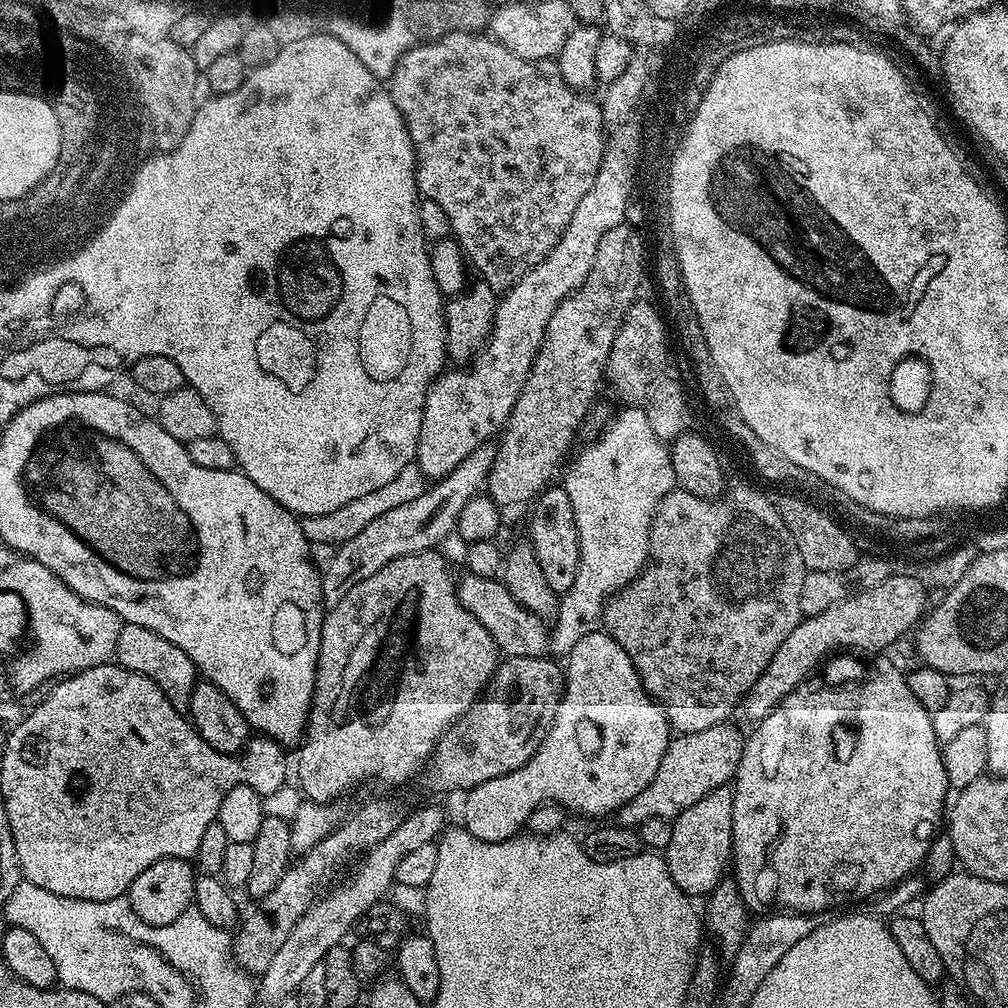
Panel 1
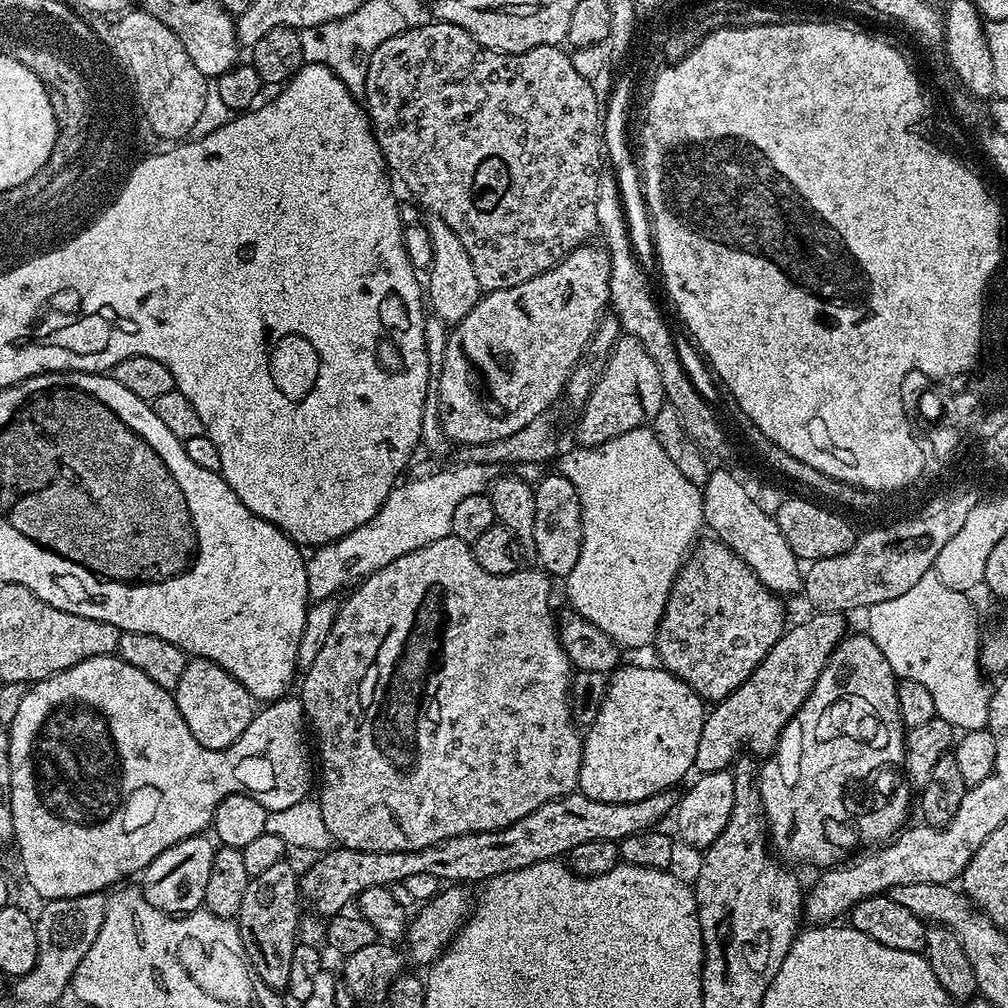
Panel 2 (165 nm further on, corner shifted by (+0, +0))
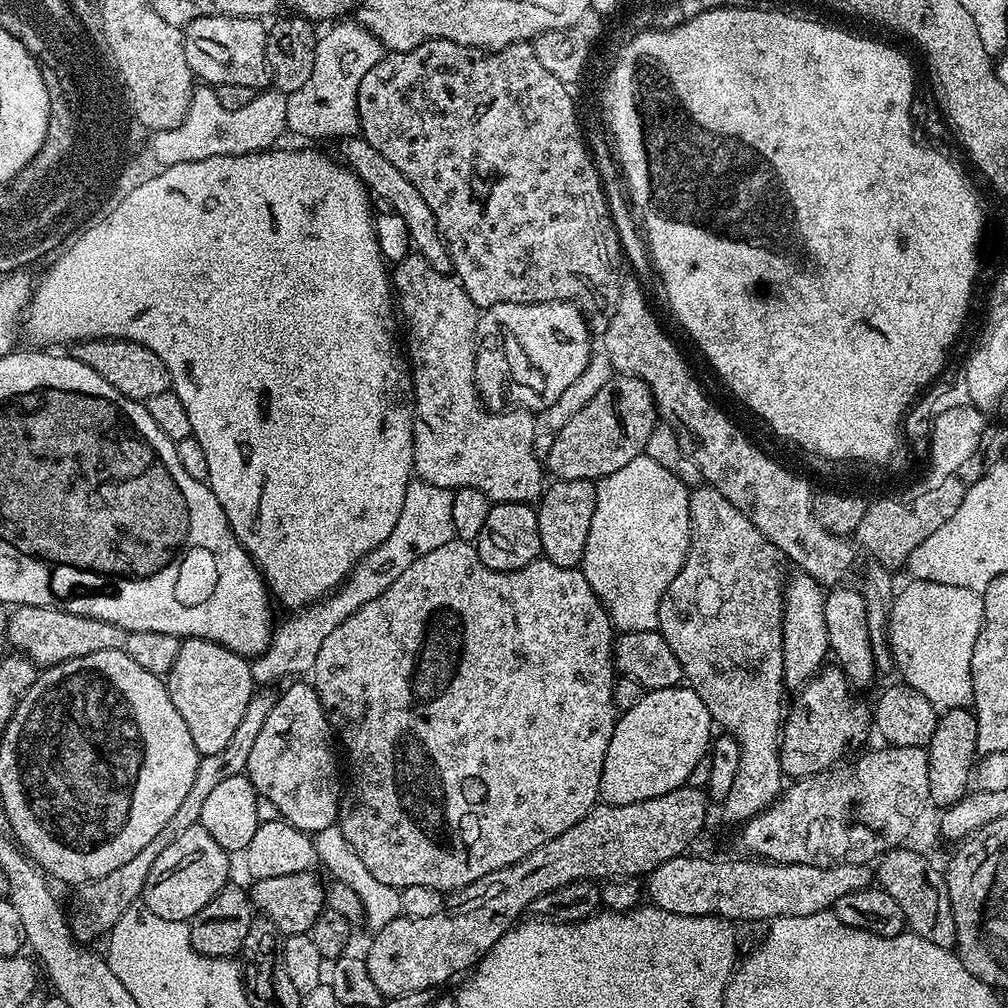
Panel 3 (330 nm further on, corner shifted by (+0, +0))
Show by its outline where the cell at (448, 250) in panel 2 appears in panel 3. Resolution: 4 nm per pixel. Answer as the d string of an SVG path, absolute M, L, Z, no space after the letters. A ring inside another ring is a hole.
M359 135L349 136L339 141L340 147L339 159L343 161L346 167L364 183L373 197L385 200L387 207L393 212L397 212L406 222L406 230L410 230L410 238L415 255L426 258L430 266L439 272L452 272L452 259L448 253L446 242L438 230L438 222L434 218L434 210L426 206L426 201L422 199L422 194L418 194L418 189L411 184L410 178L398 170L398 166L390 163L384 155L378 154L370 142L366 142Z

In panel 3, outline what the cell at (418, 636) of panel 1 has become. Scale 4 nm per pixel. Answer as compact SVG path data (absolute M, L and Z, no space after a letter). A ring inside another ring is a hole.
M455 538L446 542L446 546L438 546L438 550L430 550L430 554L422 554L422 558L418 558L418 562L414 562L414 566L406 566L406 570L402 570L402 575L393 584L386 586L386 590L382 590L382 594L378 594L378 598L374 598L374 602L366 602L366 606L362 606L354 614L350 614L350 618L346 618L342 622L342 626L334 626L334 630L330 630L330 634L326 634L326 642L322 642L322 650L318 650L318 658L314 658L310 683L316 689L318 698L324 707L324 713L332 723L333 733L338 737L342 748L342 743L344 743L344 748L348 751L348 764L352 767L352 773L349 776L347 773L346 776L346 791L340 801L338 826L342 830L342 834L346 834L346 842L350 842L350 846L354 846L358 858L362 858L366 870L370 870L370 874L374 874L374 878L378 878L378 882L397 890L406 886L428 886L438 890L441 894L448 894L453 890L459 890L478 882L478 878L482 878L494 870L502 870L506 866L516 864L522 858L526 858L526 854L538 850L538 846L542 846L547 840L558 838L558 834L570 830L570 826L582 822L582 818L586 818L588 811L595 808L601 799L602 762L606 762L606 746L610 746L610 738L614 734L614 726L618 719L618 709L614 702L614 686L618 679L618 671L613 664L613 643L612 620L608 616L607 610L604 609L604 603L594 594L594 590L590 590L590 582L586 582L580 568L554 566L554 562L541 558L513 572L495 572L485 566L482 558L478 558L475 543Z

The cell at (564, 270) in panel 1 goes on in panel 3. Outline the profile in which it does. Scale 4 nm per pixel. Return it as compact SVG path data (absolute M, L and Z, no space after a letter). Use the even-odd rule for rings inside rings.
M570 300L541 304L502 302L483 309L480 321L476 323L476 389L481 402L489 410L545 412L558 402L561 394L573 384L574 378L586 370L588 360L594 354L591 338L588 321L580 307Z

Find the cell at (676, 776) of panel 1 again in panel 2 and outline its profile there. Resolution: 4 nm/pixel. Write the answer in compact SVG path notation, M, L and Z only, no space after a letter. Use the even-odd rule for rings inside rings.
M577 790L568 796L563 796L557 800L546 802L538 806L526 818L518 818L510 826L502 830L493 832L471 832L462 834L454 838L446 838L434 846L426 846L422 850L406 850L405 852L367 852L366 850L350 850L339 846L323 853L305 872L300 876L300 891L303 899L312 903L312 908L323 918L331 918L337 914L343 913L348 903L355 901L370 886L389 887L403 882L410 878L410 874L434 874L441 882L459 882L464 886L472 886L475 880L487 882L492 880L498 874L506 874L514 870L522 870L526 866L534 866L543 860L554 860L563 857L574 846L581 842L590 842L591 840L615 840L619 842L630 834L647 832L655 829L656 824L664 815L671 813L675 809L678 800L671 791L659 792L650 798L642 798L638 802L629 804L615 804L614 802L598 802L592 800L583 792Z

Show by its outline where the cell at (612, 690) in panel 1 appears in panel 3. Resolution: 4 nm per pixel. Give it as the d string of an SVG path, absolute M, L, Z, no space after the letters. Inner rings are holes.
M677 686L645 691L630 710L620 712L610 746L606 746L606 762L602 762L600 795L605 804L629 804L646 798L658 798L675 788L683 788L690 778L690 770L698 766L702 757L709 755L714 739L714 721L706 710L706 702L691 688Z

